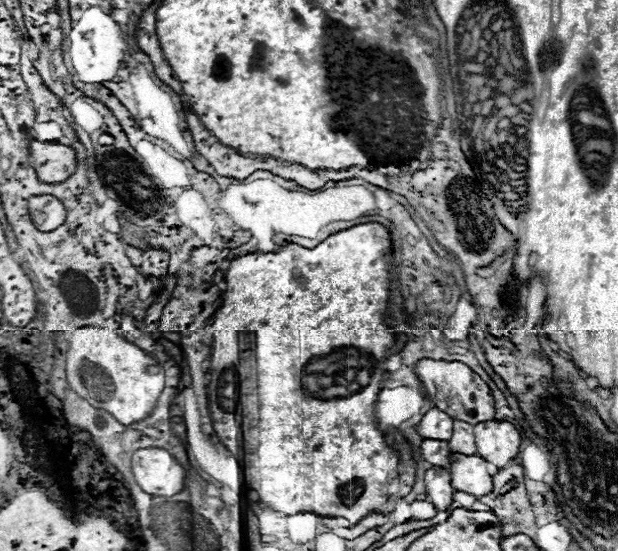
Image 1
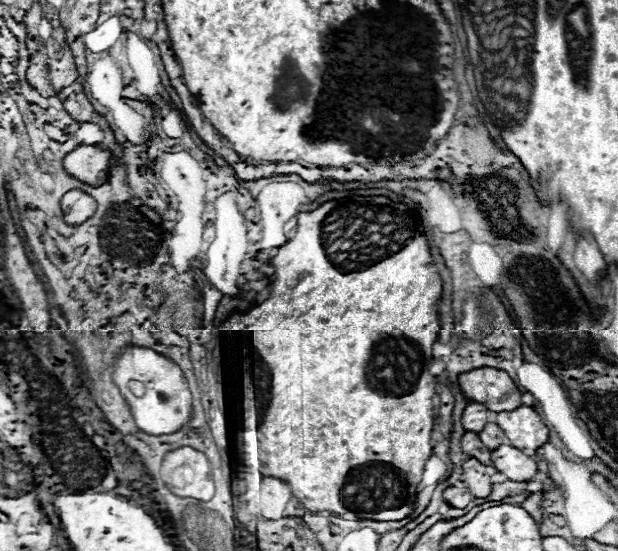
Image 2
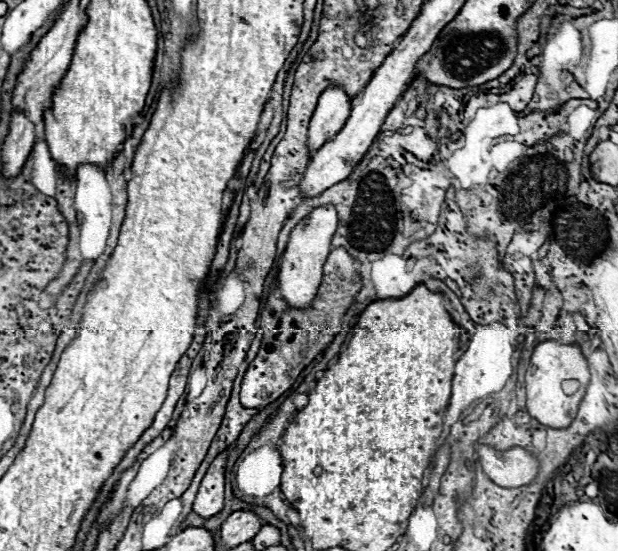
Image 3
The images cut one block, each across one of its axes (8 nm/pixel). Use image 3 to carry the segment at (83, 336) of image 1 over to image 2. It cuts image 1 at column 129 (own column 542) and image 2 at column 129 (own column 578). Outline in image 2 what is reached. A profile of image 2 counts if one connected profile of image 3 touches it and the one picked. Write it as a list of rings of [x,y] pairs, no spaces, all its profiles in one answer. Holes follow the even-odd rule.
[[[126,348],[116,360],[114,382],[132,408],[136,426],[152,436],[174,434],[192,418],[192,394],[182,370],[152,348]]]

